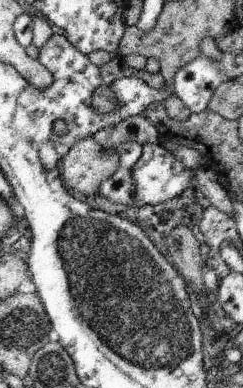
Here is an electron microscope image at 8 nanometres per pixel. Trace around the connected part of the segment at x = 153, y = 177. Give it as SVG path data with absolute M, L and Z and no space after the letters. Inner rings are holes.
M161 142L146 143L142 145L142 153L134 167L132 167L132 179L134 179L134 201L137 206L153 205L162 207L168 199L182 195L190 184L194 184L193 170L184 166L184 163L167 150Z

